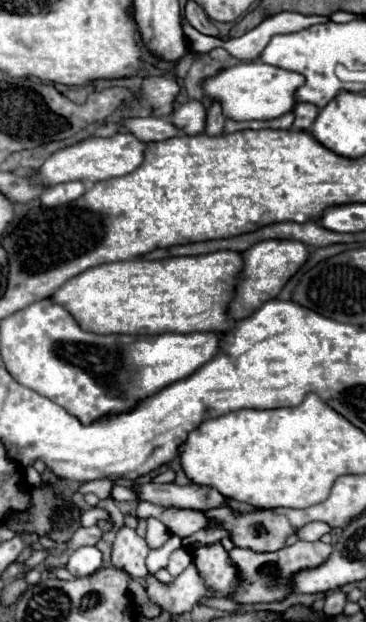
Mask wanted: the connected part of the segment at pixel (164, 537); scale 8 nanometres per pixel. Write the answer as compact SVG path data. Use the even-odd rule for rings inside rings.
M148 519L148 533L146 533L146 543L148 543L148 547L150 549L158 549L158 547L162 547L168 539L170 539L170 531L168 531L168 527L162 523L162 521L158 521L158 519Z

